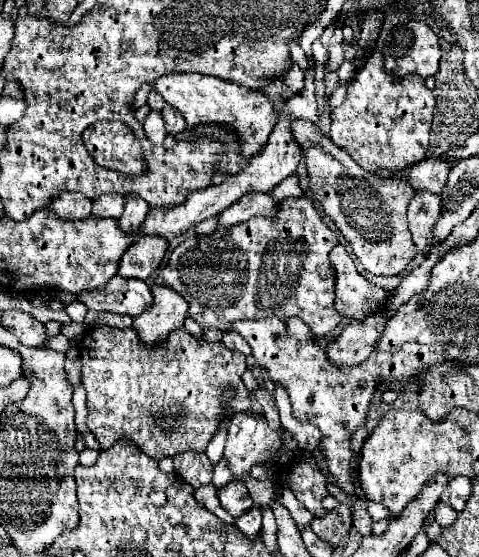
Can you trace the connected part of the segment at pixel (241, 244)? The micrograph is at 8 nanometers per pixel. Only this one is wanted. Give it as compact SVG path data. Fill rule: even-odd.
M304 196L286 198L282 200L280 216L276 216L276 220L260 220L256 216L252 220L246 220L244 224L230 228L218 226L208 236L188 238L170 252L168 262L158 270L154 284L176 290L190 304L188 316L194 318L204 330L216 328L220 332L228 332L232 330L232 322L246 318L252 320L266 316L298 316L304 324L310 326L314 338L322 338L326 334L332 334L342 320L340 314L334 312L336 276L332 276L332 264L328 264L328 254L336 244L336 232L324 224L312 200Z

